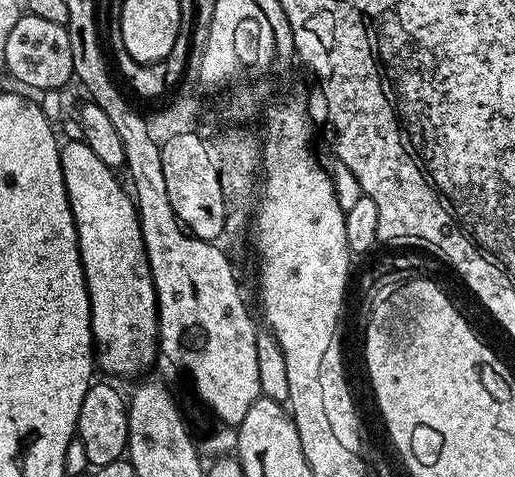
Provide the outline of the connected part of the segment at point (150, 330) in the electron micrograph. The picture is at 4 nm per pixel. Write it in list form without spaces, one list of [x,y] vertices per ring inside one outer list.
[[[74,138],[74,141],[71,144],[63,143],[61,145],[60,151],[62,153],[62,157],[60,158],[60,166],[62,167],[62,173],[64,174],[64,186],[66,187],[66,193],[68,194],[68,198],[70,199],[70,209],[72,210],[72,214],[74,215],[74,225],[76,226],[76,230],[78,231],[78,249],[80,250],[80,258],[82,259],[82,269],[84,270],[84,274],[86,275],[86,289],[88,290],[88,294],[90,295],[90,325],[92,326],[92,334],[94,335],[94,347],[96,349],[96,364],[99,369],[102,368],[106,372],[111,372],[114,376],[138,376],[141,377],[143,374],[141,372],[146,372],[150,367],[154,364],[154,359],[159,359],[160,356],[160,347],[158,345],[158,295],[156,294],[156,290],[154,289],[154,283],[152,282],[152,274],[150,273],[150,263],[148,262],[148,258],[146,257],[146,246],[144,244],[144,238],[142,237],[142,223],[138,221],[138,205],[134,203],[134,197],[131,195],[129,191],[126,192],[122,189],[122,184],[117,180],[115,169],[109,168],[108,166],[104,166],[104,162],[100,162],[100,158],[96,158],[96,154],[92,154],[92,150],[86,144],[83,144],[81,139]]]

